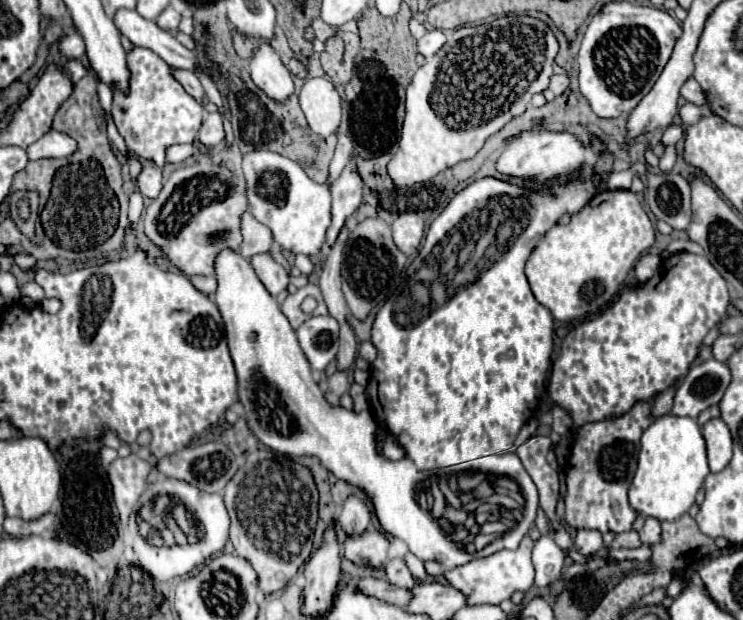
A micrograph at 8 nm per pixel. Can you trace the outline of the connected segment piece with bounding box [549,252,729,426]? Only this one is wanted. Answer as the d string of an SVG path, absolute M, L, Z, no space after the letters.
M689 252L673 254L665 260L665 272L659 272L657 278L649 280L641 288L623 292L601 316L583 322L567 334L561 354L553 362L551 370L551 400L571 412L575 426L585 424L587 420L605 420L627 412L627 408L637 400L649 400L653 394L663 392L677 378L683 378L689 372L689 364L695 360L701 340L711 326L725 316L727 306L727 284L705 256Z

